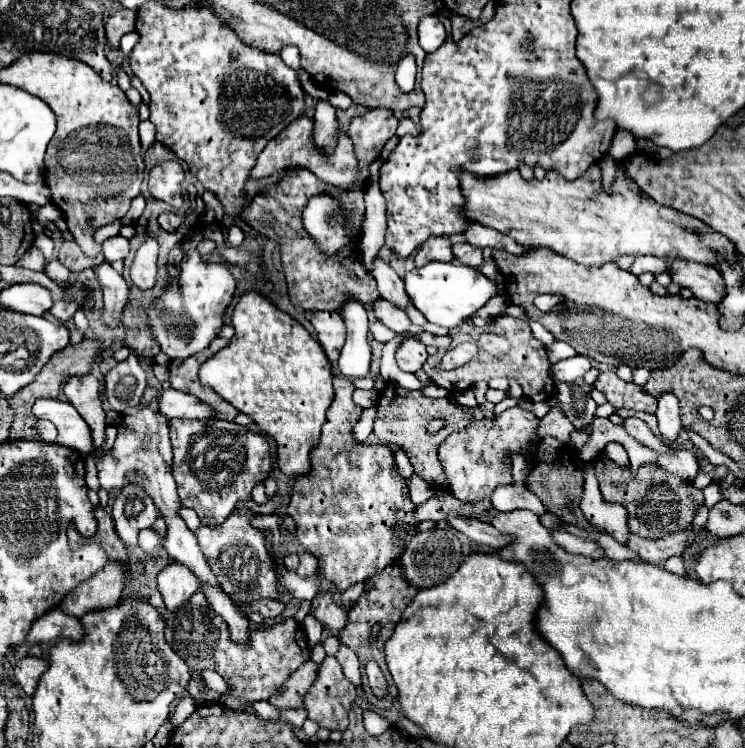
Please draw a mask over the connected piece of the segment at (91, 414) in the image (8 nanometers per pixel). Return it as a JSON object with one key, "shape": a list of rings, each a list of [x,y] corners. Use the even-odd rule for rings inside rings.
{"shape":[[[93,374],[71,376],[63,384],[63,392],[67,400],[77,408],[77,412],[85,418],[89,428],[93,430],[93,442],[95,442],[95,448],[99,448],[103,444],[105,426],[107,426],[103,402],[99,394],[99,380]]]}

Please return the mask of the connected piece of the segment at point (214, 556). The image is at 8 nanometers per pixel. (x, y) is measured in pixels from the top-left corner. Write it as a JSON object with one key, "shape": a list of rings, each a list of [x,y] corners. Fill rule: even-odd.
{"shape":[[[241,508],[235,510],[227,522],[221,526],[199,526],[195,530],[195,536],[199,540],[201,552],[215,574],[219,588],[237,604],[251,604],[261,598],[277,598],[277,574],[275,574],[275,560],[267,552],[265,546],[265,534],[257,530],[251,520],[255,520],[257,514],[255,510]]]}

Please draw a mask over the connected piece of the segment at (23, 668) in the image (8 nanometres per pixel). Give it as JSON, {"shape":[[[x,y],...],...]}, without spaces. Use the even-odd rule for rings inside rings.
{"shape":[[[25,656],[15,664],[15,678],[27,696],[33,696],[41,674],[47,670],[47,660]]]}

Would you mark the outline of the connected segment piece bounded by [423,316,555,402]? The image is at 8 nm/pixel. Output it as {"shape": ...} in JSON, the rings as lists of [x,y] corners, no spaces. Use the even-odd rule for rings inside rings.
{"shape":[[[503,316],[503,318],[491,320],[483,328],[483,332],[493,332],[493,334],[483,333],[476,341],[477,346],[485,349],[487,352],[479,352],[479,358],[475,362],[471,362],[471,364],[467,364],[463,368],[457,368],[457,370],[449,370],[449,372],[445,372],[445,370],[433,370],[433,366],[423,366],[423,370],[431,376],[431,380],[437,386],[447,388],[451,394],[467,390],[467,388],[471,388],[477,382],[487,382],[487,380],[491,380],[495,376],[517,376],[519,384],[523,386],[523,394],[529,400],[539,402],[539,400],[549,400],[553,396],[555,382],[551,378],[551,362],[547,358],[545,346],[527,328],[527,322],[523,322],[519,318]],[[504,336],[507,336],[507,339]]]}

